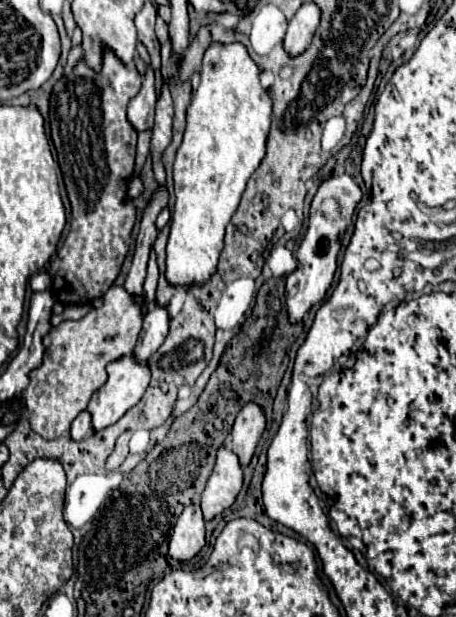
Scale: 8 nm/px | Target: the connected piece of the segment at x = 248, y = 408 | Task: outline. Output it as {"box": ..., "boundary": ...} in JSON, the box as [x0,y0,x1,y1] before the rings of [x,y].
{"box":[230,401,266,465],"boundary":[[[252,401],[246,403],[240,409],[240,413],[236,415],[236,421],[234,421],[234,427],[230,433],[232,451],[240,457],[242,465],[250,463],[264,429],[266,429],[266,417],[264,417],[260,405],[256,405]]]}

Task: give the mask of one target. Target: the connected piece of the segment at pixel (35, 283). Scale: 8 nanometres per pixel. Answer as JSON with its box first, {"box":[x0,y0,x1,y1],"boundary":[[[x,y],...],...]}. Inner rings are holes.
{"box":[30,271,52,291],"boundary":[[[40,271],[30,279],[32,291],[46,291],[46,289],[50,289],[50,285],[52,285],[52,281],[50,281],[50,273],[48,271]]]}

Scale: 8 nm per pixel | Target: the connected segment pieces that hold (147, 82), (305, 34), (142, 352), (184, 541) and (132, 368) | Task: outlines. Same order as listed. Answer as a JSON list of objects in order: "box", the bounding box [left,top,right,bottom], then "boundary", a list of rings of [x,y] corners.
[{"box":[126,67,156,133],"boundary":[[[148,67],[144,75],[144,83],[140,93],[130,101],[126,115],[130,117],[130,125],[134,125],[136,133],[150,131],[154,127],[154,107],[156,107],[156,87],[154,87],[154,71]]]},{"box":[284,1,320,57],"boundary":[[[312,1],[304,3],[296,11],[296,15],[288,23],[288,31],[284,37],[284,49],[290,57],[304,53],[304,49],[310,45],[314,37],[318,23],[320,23],[320,9]]]},{"box":[134,305,170,361],"boundary":[[[152,305],[144,317],[144,325],[142,325],[142,333],[138,339],[138,345],[134,349],[136,357],[140,361],[146,361],[166,339],[170,329],[170,317],[168,317],[168,309],[162,305]]]},{"box":[170,505,204,559],"boundary":[[[188,505],[178,517],[170,537],[170,557],[192,559],[204,547],[204,517],[198,505]]]},{"box":[88,353,150,431],"boundary":[[[134,353],[132,355],[126,355],[126,357],[120,357],[118,361],[112,361],[108,367],[108,383],[104,387],[100,387],[92,399],[90,399],[90,405],[88,405],[88,411],[92,413],[92,425],[96,431],[116,423],[130,407],[134,407],[140,397],[144,395],[148,383],[150,383],[150,369],[146,363],[140,363]]]}]

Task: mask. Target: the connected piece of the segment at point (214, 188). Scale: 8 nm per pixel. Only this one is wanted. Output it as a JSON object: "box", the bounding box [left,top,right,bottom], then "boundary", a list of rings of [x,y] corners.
{"box":[166,43,272,285],"boundary":[[[210,43],[202,57],[200,85],[192,91],[186,111],[186,131],[174,161],[174,193],[176,205],[172,213],[172,229],[166,247],[166,279],[172,285],[202,285],[216,273],[218,257],[224,247],[224,229],[238,209],[246,181],[260,165],[266,153],[266,139],[270,131],[272,101],[270,91],[260,85],[260,69],[242,43]]]}

